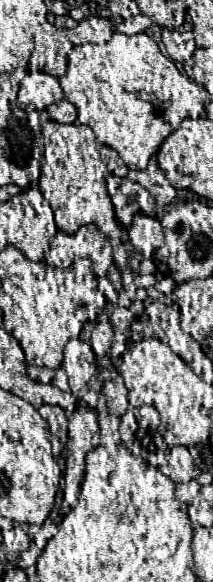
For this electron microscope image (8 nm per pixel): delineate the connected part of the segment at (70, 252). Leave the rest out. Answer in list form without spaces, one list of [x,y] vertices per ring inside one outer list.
[[[83,225],[77,233],[57,233],[45,253],[45,263],[51,267],[71,267],[77,259],[89,259],[93,273],[103,277],[111,265],[111,245],[95,225]]]

